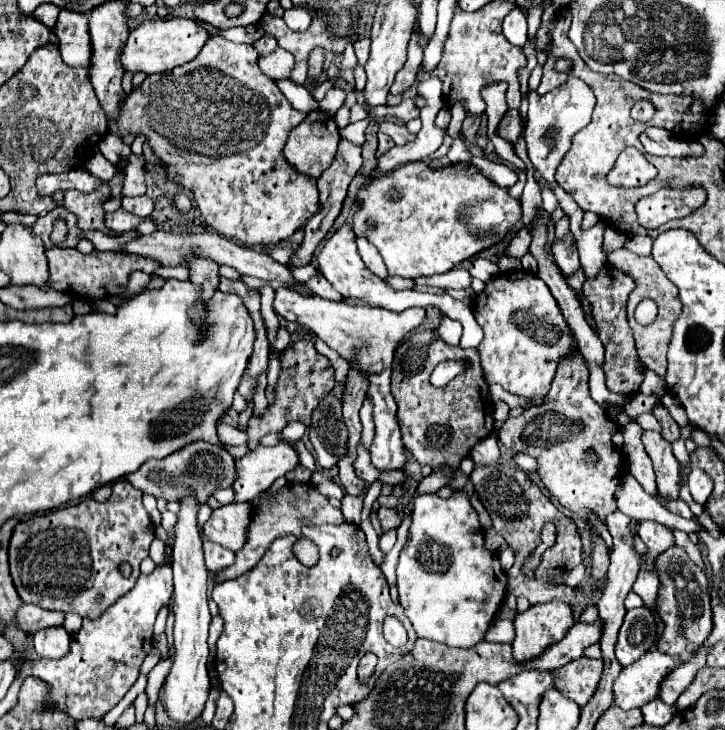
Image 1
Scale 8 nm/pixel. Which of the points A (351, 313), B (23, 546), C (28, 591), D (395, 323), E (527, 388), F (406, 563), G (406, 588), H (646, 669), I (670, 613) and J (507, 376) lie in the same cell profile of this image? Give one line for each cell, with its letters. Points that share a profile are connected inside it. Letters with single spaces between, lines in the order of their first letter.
A D
B C
E J
F G
H
I

